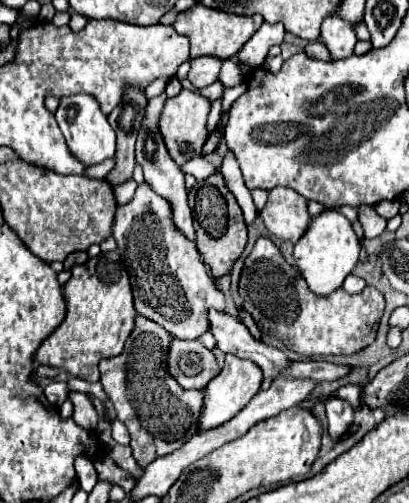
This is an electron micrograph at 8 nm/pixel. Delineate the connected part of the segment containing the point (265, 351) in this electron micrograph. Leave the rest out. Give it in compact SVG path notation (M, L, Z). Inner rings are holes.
M209 310L209 324L219 350L255 362L267 378L275 378L277 372L287 366L289 360L283 352L255 340L237 318L221 314L219 310Z

